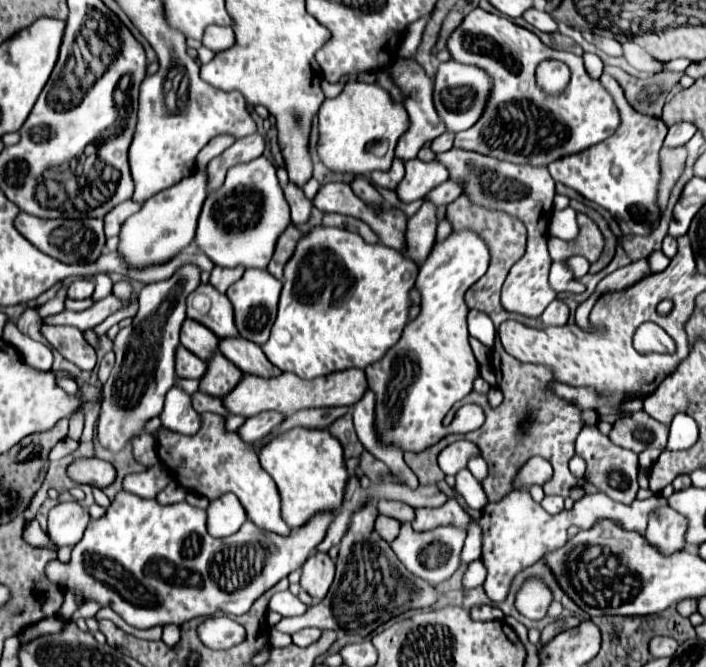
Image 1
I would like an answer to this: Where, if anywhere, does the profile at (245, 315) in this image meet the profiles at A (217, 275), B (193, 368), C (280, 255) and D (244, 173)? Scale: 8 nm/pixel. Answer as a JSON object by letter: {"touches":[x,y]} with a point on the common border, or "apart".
{"A":{"touches":[235,281]},"B":"apart","C":{"touches":[273,276]},"D":{"touches":[256,268]}}

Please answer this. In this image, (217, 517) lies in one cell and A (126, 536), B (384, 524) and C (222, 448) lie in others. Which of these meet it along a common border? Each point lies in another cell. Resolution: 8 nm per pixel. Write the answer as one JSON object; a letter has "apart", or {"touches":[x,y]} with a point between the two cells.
{"A":{"touches":[226,535]},"B":"apart","C":{"touches":[237,499]}}

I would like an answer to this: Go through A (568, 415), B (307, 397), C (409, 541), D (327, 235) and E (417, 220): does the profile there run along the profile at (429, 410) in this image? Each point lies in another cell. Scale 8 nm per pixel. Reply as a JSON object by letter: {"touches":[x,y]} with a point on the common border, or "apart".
{"A":{"touches":[426,447]},"B":{"touches":[365,379]},"C":"apart","D":{"touches":[389,348]},"E":{"touches":[428,255]}}

